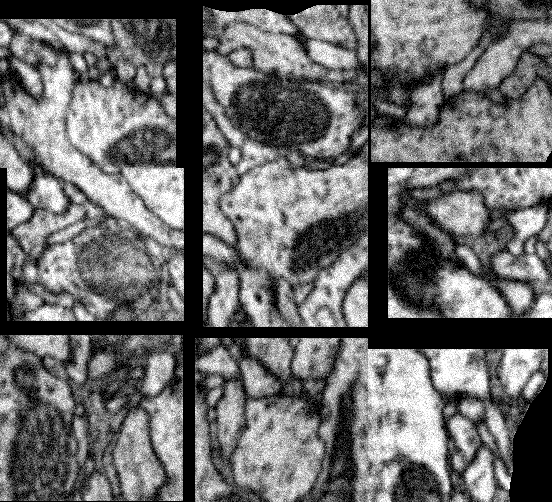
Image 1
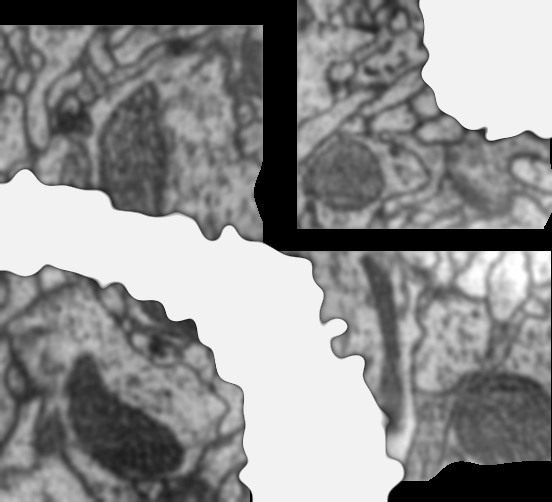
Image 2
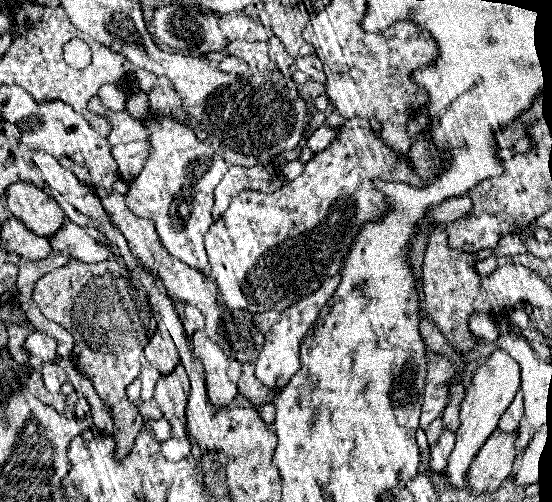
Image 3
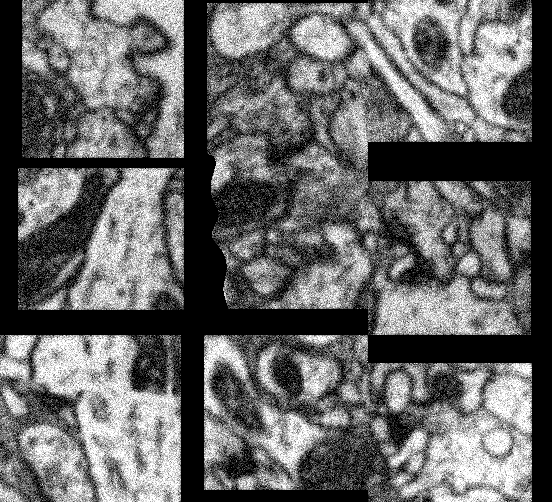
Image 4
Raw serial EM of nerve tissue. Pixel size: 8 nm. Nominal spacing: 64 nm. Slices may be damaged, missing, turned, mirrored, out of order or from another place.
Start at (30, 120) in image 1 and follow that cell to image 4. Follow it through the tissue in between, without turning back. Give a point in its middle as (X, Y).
(455, 448)

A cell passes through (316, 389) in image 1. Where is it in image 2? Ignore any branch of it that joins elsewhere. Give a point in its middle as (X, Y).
(471, 283)

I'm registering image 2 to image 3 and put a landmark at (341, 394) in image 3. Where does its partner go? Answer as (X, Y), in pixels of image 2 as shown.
(351, 259)

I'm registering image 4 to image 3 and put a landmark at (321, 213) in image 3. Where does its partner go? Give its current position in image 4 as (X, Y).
(75, 196)

